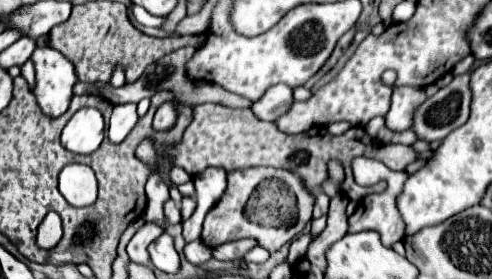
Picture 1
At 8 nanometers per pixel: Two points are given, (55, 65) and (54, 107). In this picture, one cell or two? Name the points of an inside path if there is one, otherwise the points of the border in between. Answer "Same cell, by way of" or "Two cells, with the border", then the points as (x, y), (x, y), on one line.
Same cell, by way of (59, 85)

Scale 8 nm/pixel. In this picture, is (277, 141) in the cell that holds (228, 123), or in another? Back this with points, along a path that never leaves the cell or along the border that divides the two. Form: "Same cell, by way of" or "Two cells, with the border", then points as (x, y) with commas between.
Same cell, by way of (251, 139)

